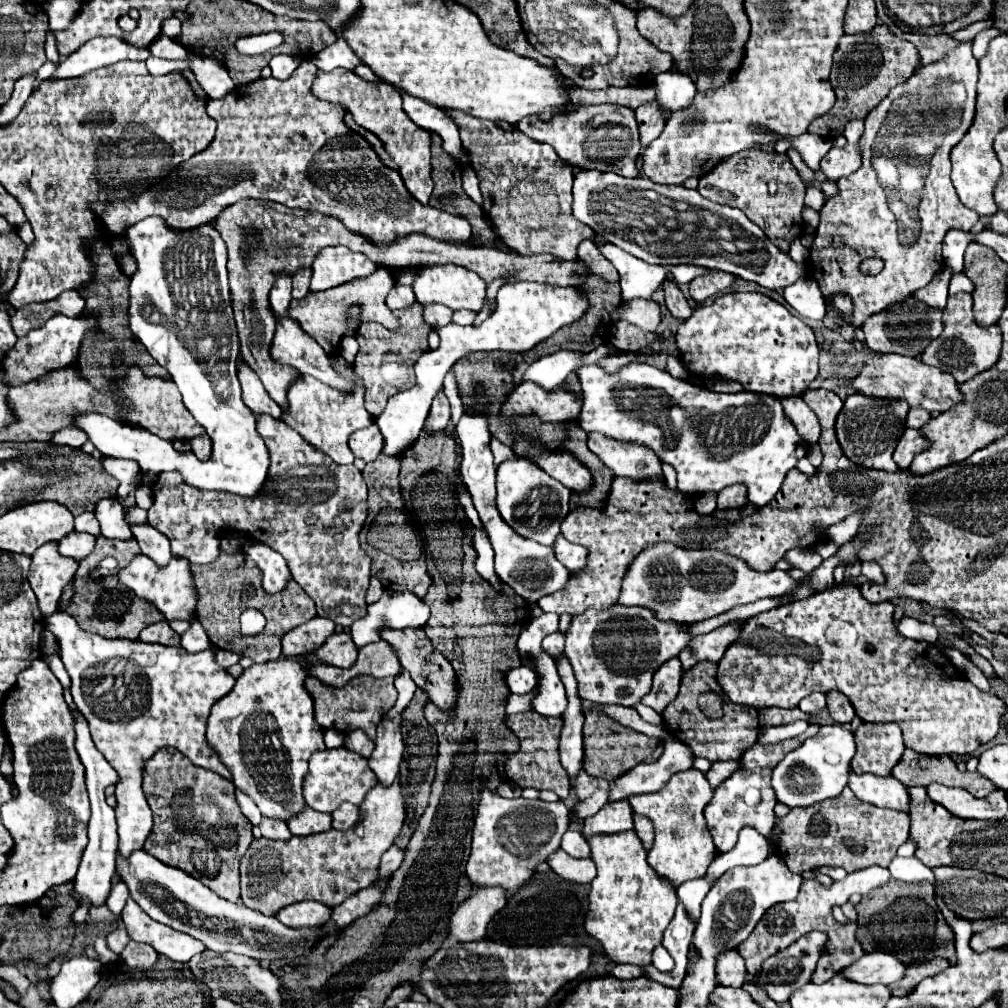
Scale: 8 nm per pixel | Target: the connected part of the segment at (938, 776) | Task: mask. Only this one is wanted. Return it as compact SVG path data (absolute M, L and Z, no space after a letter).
M908 749L892 769L892 775L906 787L942 783L946 787L962 787L974 797L986 797L996 789L996 785L978 771L960 771L948 755L920 755Z

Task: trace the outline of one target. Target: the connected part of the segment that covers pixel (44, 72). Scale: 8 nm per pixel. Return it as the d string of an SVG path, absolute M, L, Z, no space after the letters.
M60 57L60 61L58 61L56 65L54 65L52 61L46 61L46 63L44 63L44 67L40 67L40 69L38 69L36 81L34 82L33 85L33 90L36 90L38 88L38 85L40 85L40 83L44 79L48 79L49 77L52 77L52 75L56 73L56 69L58 69L58 67L62 65L62 61L64 61L64 57Z

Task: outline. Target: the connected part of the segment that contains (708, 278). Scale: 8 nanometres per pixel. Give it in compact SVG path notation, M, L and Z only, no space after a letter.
M712 269L706 275L700 275L700 277L692 279L692 283L690 283L690 297L694 301L704 301L704 299L708 299L712 295L718 295L718 293L728 291L728 287L736 279L738 279L736 275L730 275L730 273Z

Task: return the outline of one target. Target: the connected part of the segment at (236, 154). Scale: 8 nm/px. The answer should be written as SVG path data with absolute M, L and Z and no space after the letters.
M302 61L286 81L274 77L258 79L254 83L236 87L222 99L210 99L206 111L218 123L214 141L200 155L194 155L192 159L188 159L188 163L182 163L178 169L174 169L164 185L152 187L150 191L140 195L140 199L132 199L128 203L108 203L108 207L100 207L100 211L104 211L104 219L108 219L108 229L120 231L120 223L124 223L124 229L128 229L132 223L138 223L140 219L150 215L164 217L170 227L192 229L200 223L210 223L212 219L216 219L224 205L232 205L244 197L252 197L276 201L290 209L306 209L322 215L332 215L340 219L344 227L368 237L374 245L380 247L392 245L396 239L412 233L428 235L432 239L452 245L464 245L472 235L468 221L464 217L456 217L446 211L438 211L434 207L418 203L404 187L400 173L386 167L374 147L344 123L346 111L342 109L342 105L316 101L314 109L300 111L298 99L312 93L314 79L316 65L312 61Z

